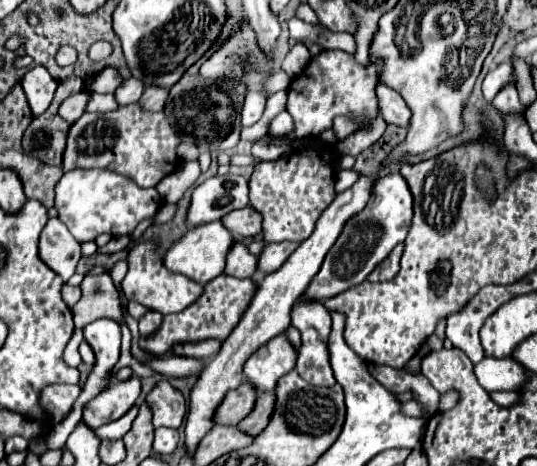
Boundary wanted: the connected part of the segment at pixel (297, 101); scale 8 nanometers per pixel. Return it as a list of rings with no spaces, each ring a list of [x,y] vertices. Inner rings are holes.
[[[322,51],[304,67],[304,71],[288,87],[286,111],[294,119],[294,129],[285,136],[285,139],[277,139],[270,145],[284,145],[286,139],[300,141],[320,137],[322,131],[332,129],[332,121],[338,115],[346,115],[352,121],[358,117],[366,119],[376,117],[378,115],[378,99],[374,93],[376,85],[378,71],[372,63],[368,67],[362,67],[360,63],[354,61],[352,55],[344,51]]]

